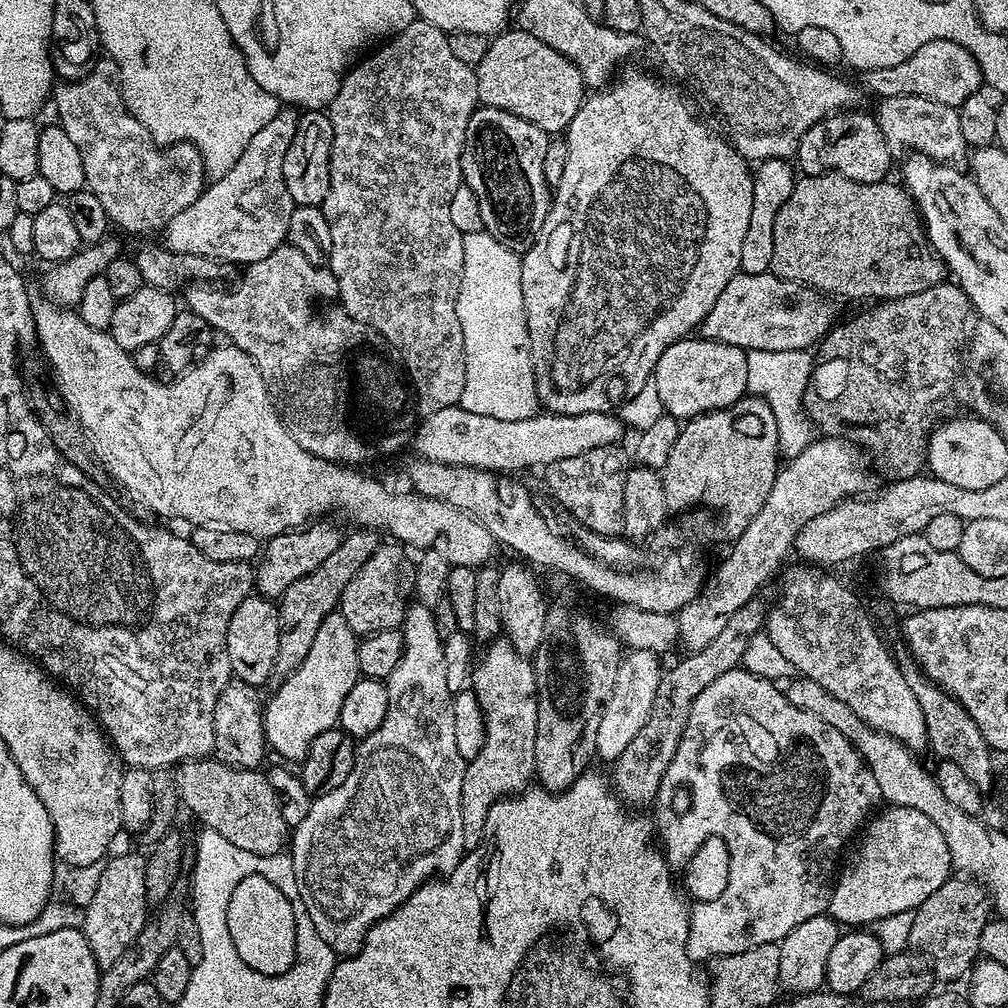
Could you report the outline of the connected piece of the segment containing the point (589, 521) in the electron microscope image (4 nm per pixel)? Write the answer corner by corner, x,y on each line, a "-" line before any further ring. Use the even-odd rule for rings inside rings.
602,446
598,450
586,450
586,454
577,454
575,458
562,458
562,462
554,462
543,469
542,475
556,500
561,500
568,507
576,524
585,524
595,532
620,534
624,531
622,522
622,482
626,471
624,456
616,446

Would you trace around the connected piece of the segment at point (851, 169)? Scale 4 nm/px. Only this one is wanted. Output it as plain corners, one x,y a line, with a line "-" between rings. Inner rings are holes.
860,111
833,112
802,134
800,145
794,153
795,159
800,159
798,168
801,173
819,176
822,172
837,172
854,182
867,184
879,184
889,179
893,149
886,142
875,115
868,113
867,116

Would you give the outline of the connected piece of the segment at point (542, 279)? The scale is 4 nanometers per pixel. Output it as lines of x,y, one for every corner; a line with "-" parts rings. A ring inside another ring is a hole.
628,68
624,73
622,72
607,86
593,91
585,99
584,104
578,110
578,114
574,114
574,118
566,130
568,153
566,154
566,171
562,174
562,182
558,182
558,186
554,189
554,195
548,205
546,222
542,222
542,230
538,234
534,246
530,246
530,250
520,256
522,300
525,303
525,322
528,325
530,334
530,350
532,351
532,365
534,366
534,378
536,379
536,396
549,413
557,416
573,416
574,414
586,414
587,412
612,412
619,409
620,405
626,403
630,398
634,398
634,394
640,393
642,386
646,386
646,382
653,379
658,358
662,358
662,354
671,344
691,337
699,329
700,324
706,318
706,314
710,314
710,306
714,306
714,302
718,302
718,294
722,294
722,290
726,290
726,282
730,282
730,278
734,278
737,272
740,271
742,242
746,239
746,226
750,226
750,209
752,209
754,203
754,182
752,181
753,169
750,167
749,161
745,160
725,137
724,141
722,137
715,136
688,109
687,102
670,85
663,84
662,81
655,80
654,77
647,76
646,73
639,72
636,68

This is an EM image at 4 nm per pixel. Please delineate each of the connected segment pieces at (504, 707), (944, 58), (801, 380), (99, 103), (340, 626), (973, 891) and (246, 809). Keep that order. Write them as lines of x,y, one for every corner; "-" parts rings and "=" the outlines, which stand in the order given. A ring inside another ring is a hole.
497,638
487,645
488,653
479,657
470,677
470,688
474,693
480,711
484,713
484,741
474,759
464,765
462,778
462,830
464,831
464,847
475,850
480,847
480,839
484,836
486,814
490,808
507,796
515,796
533,783
536,774
534,758
534,738
538,738
538,698
536,697
536,670
529,657
514,650
507,638
=
944,40
926,42
926,46
914,50
914,54
906,58
906,62
898,62
898,66
882,66
874,70
866,70
860,72
858,78
860,78
859,87
867,95
869,92
880,100
917,96
942,102
955,109
959,109
960,104
966,102
966,98
970,98
982,88
979,62
971,52
958,43
=
754,350
746,358
746,382
751,395
762,398
774,414
778,424
778,452
781,457
791,458
802,454
814,439
814,425
804,411
806,386
812,377
813,353
805,350
=
107,58
100,59
91,65
89,72
80,80
69,80
55,85
55,119
66,130
66,138
70,138
74,146
78,146
78,154
82,154
82,170
86,170
86,188
102,202
109,221
115,227
117,224
128,232
159,233
167,229
169,222
179,212
186,210
186,206
193,204
204,191
204,160
193,144
173,142
165,148
157,144
146,126
142,126
142,122
138,122
138,118
134,118
134,114
130,114
130,110
124,105
116,63
=
337,610
325,618
322,626
318,626
318,634
314,637
314,643
310,645
310,650
306,654
306,658
302,658
302,666
298,666
298,670
294,670
289,676
283,677
279,681
280,689
273,694
272,697
267,697
266,703
263,705
264,713
264,739
267,747
272,748
284,760
296,760
295,762
303,761
304,755
310,750
310,742
314,742
314,738
318,738
318,734
322,734
326,730
337,727
340,711
342,710
342,702
346,702
346,694
350,694
350,690
354,690
356,681
361,679
360,667
358,666
358,637
356,633
350,630
350,626
346,626
346,618
342,618
342,614
=
949,878
915,909
909,945
930,958
930,967
937,981
967,977
981,955
982,930
993,912
992,901
984,885
971,878
=
215,758
183,761
175,771
181,805
201,820
204,828
214,830
226,838
238,850
250,850
263,856
279,856
285,851
290,840
290,829
286,818
282,818
282,808
270,786
267,775
254,768
235,768
226,766

